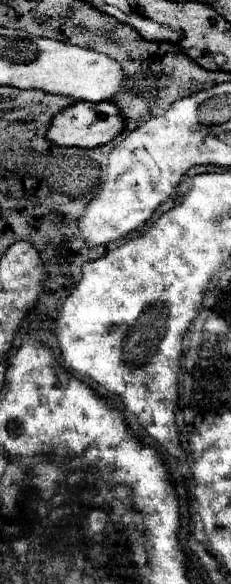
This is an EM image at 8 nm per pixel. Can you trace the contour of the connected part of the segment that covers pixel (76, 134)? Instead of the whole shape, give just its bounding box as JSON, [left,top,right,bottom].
[48,102,124,148]

